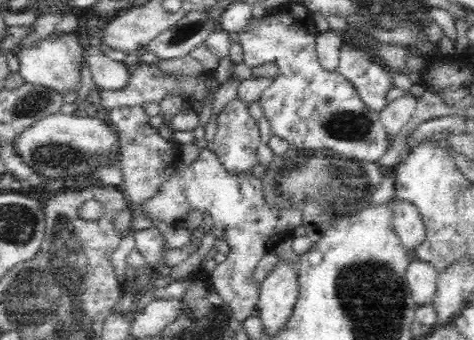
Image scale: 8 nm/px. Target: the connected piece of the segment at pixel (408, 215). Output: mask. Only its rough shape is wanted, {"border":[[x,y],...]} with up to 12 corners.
{"border":[[395,201],[395,228],[412,256],[427,241],[427,222],[411,202]]}

